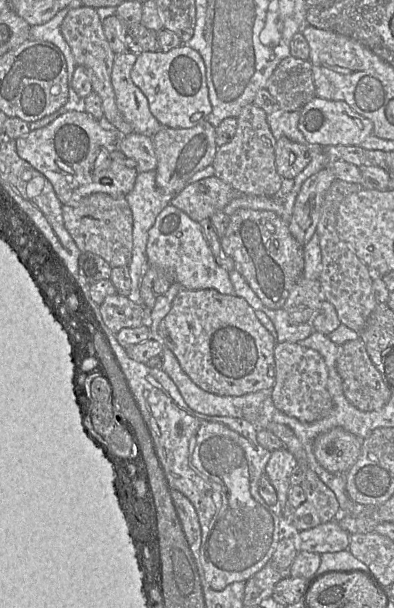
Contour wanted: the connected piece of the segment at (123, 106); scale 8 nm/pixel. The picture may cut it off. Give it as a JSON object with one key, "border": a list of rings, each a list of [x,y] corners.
{"border":[[[125,51],[116,54],[111,72],[117,108],[132,126],[133,132],[153,137],[162,125],[152,115],[143,92],[134,84],[130,73],[139,54]]]}

